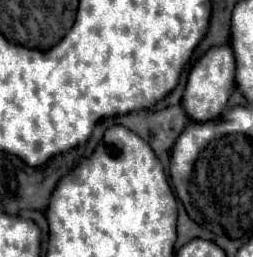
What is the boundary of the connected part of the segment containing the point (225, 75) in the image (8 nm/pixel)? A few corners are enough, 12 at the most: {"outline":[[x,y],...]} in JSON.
{"outline":[[213,46],[191,68],[183,108],[221,116],[235,86],[231,46]]}

